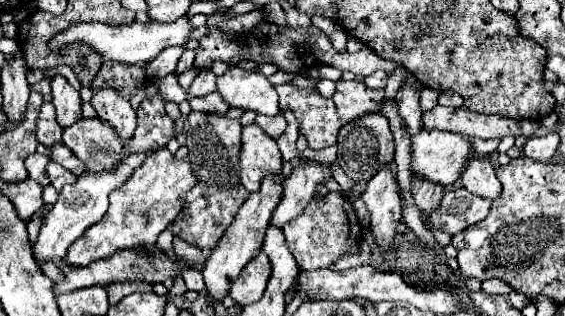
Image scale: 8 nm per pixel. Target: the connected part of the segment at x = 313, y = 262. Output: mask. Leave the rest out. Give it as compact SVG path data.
M329 193L327 197L319 199L315 197L307 209L297 217L291 219L283 233L287 237L287 245L299 265L301 271L313 271L335 265L343 255L351 251L351 247L357 243L357 237L361 237L361 227L357 221L357 213L349 199L345 199L341 193Z

